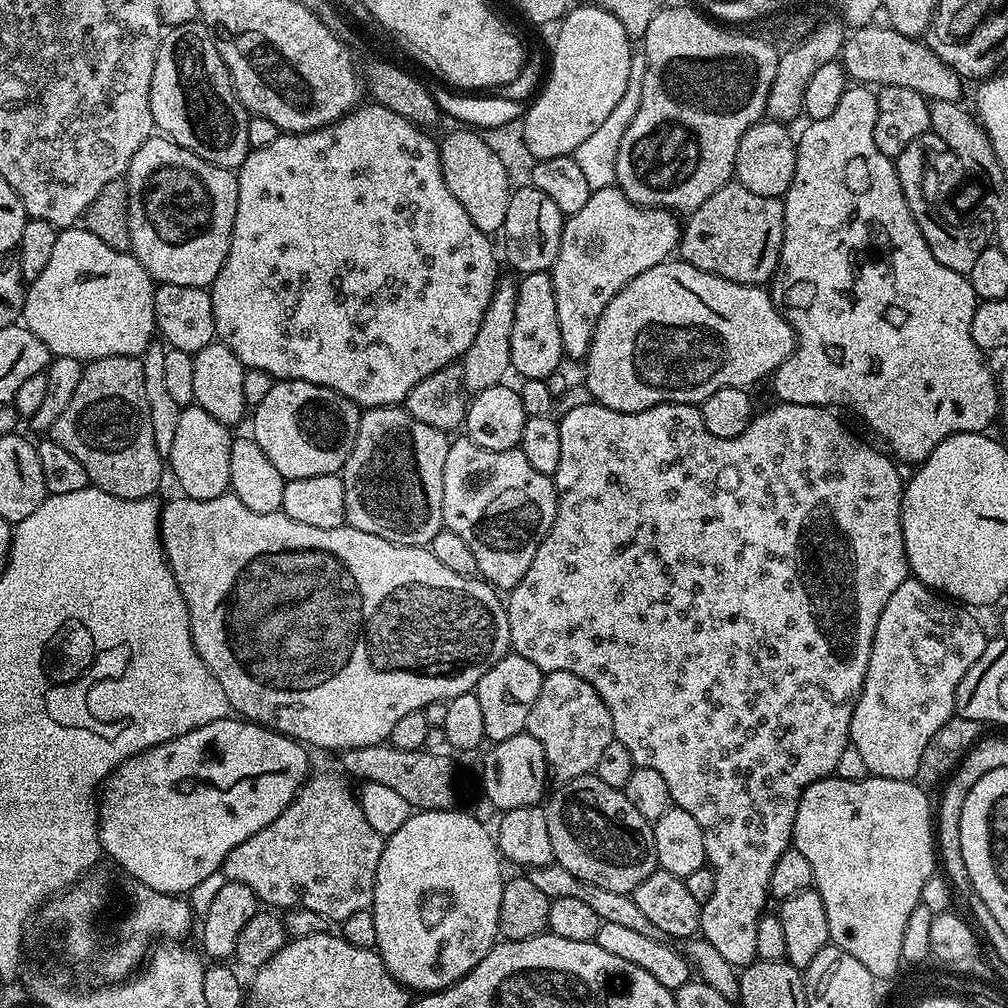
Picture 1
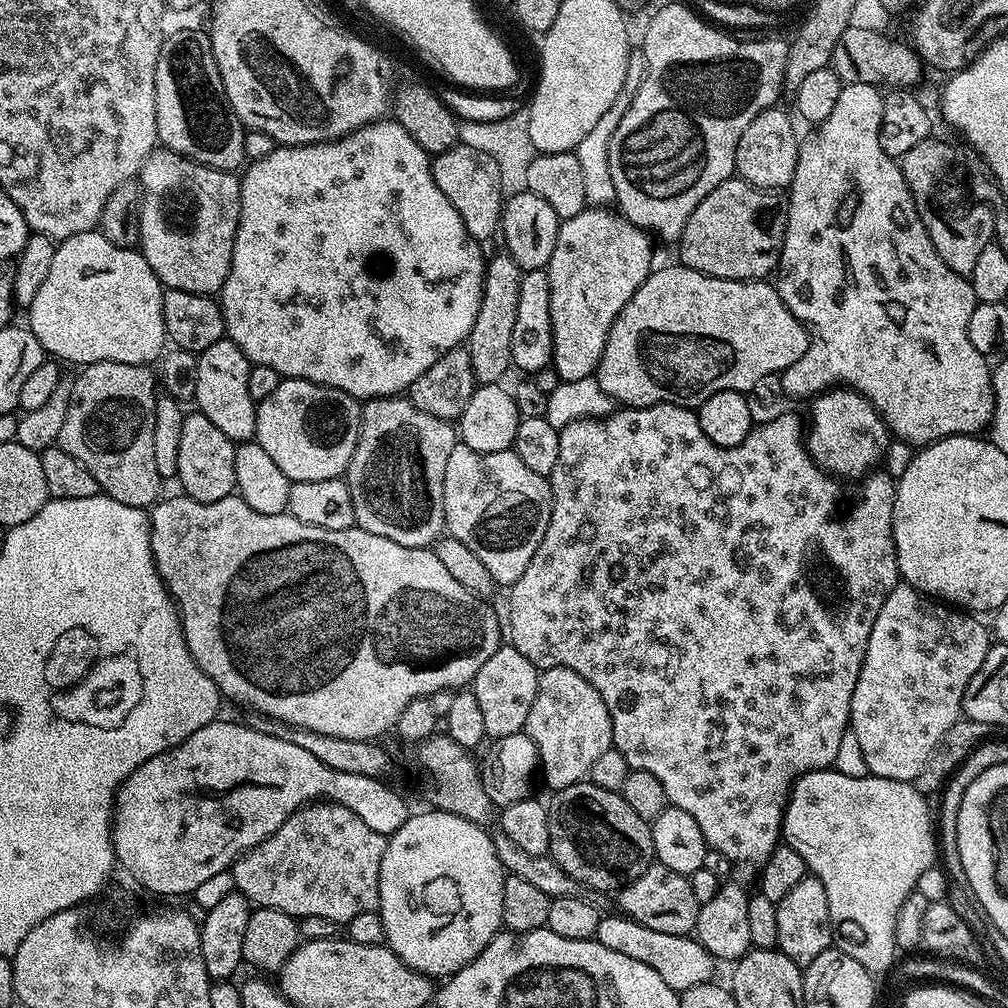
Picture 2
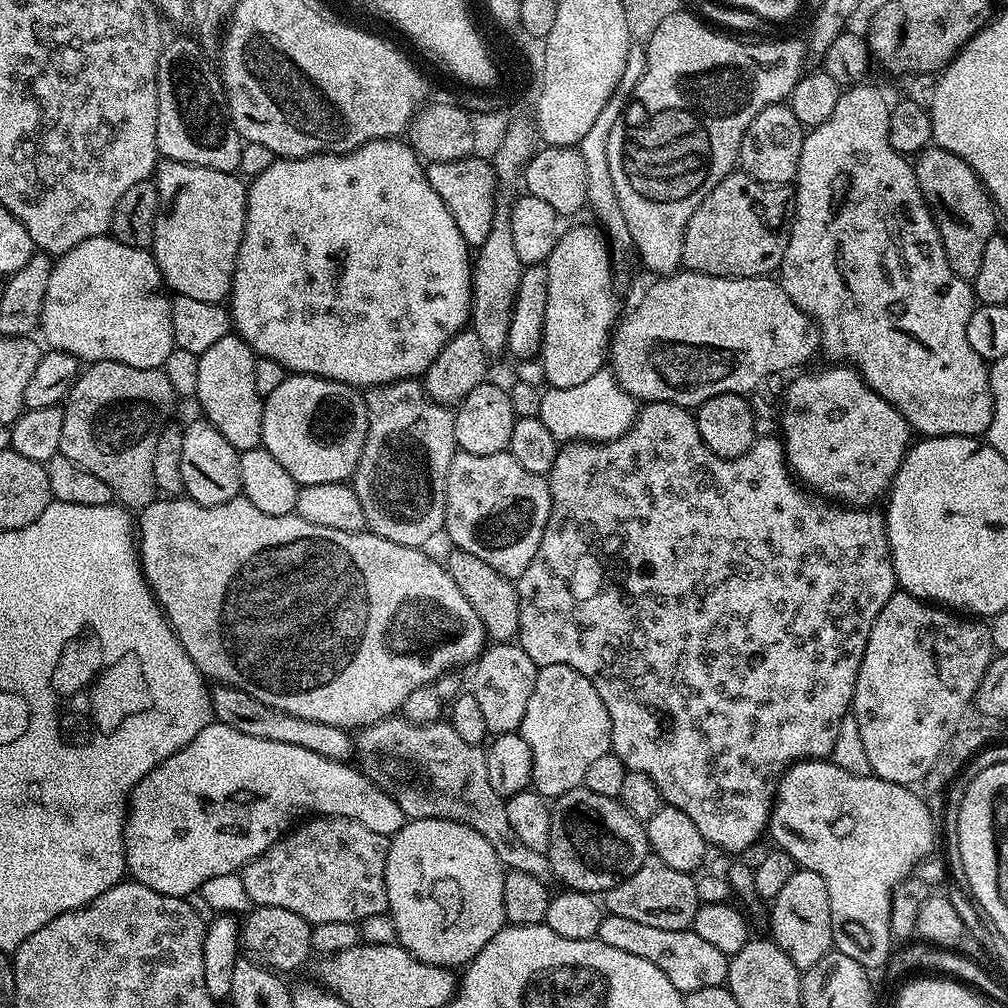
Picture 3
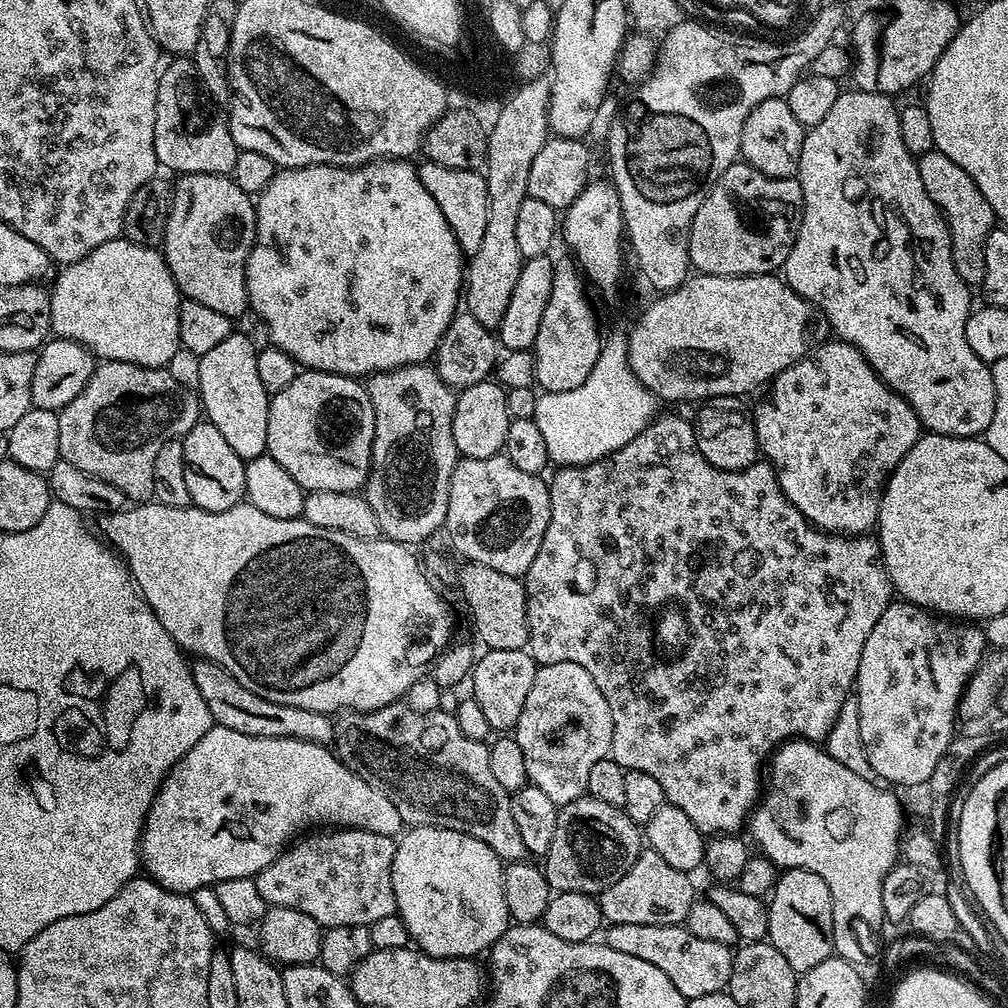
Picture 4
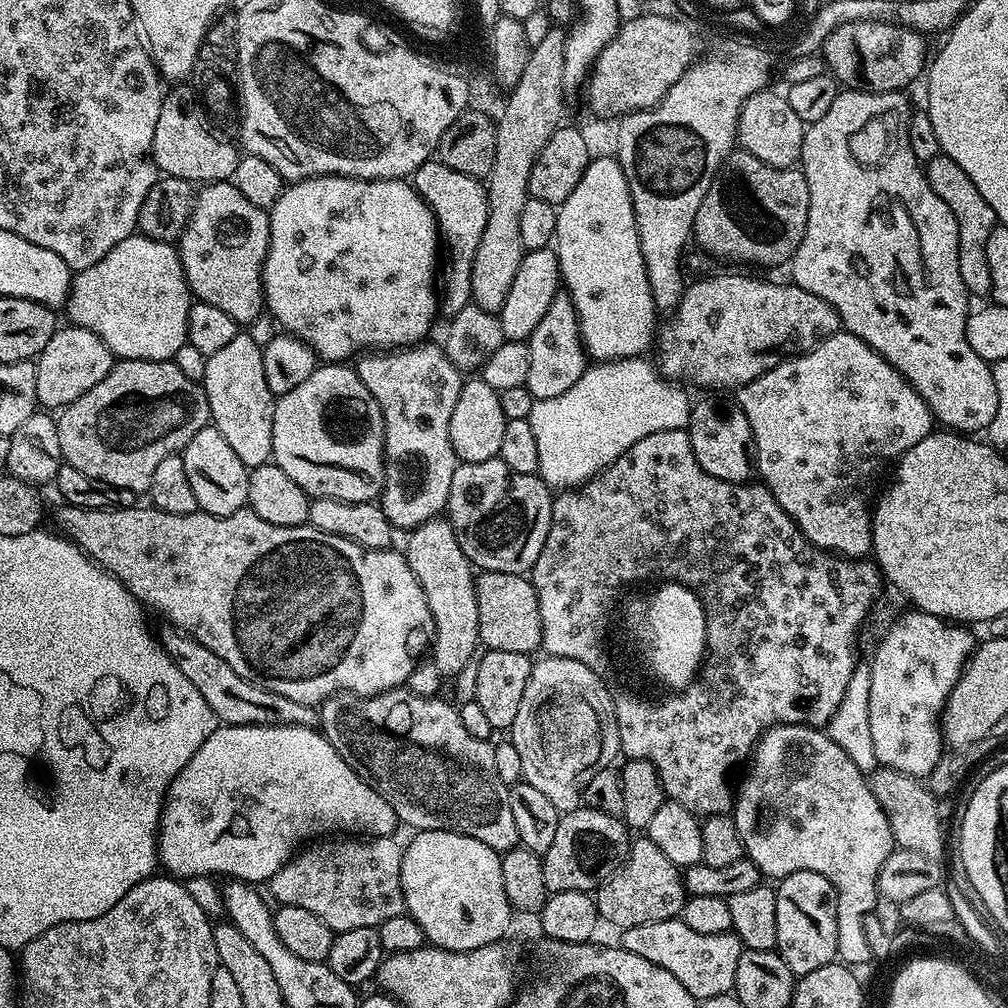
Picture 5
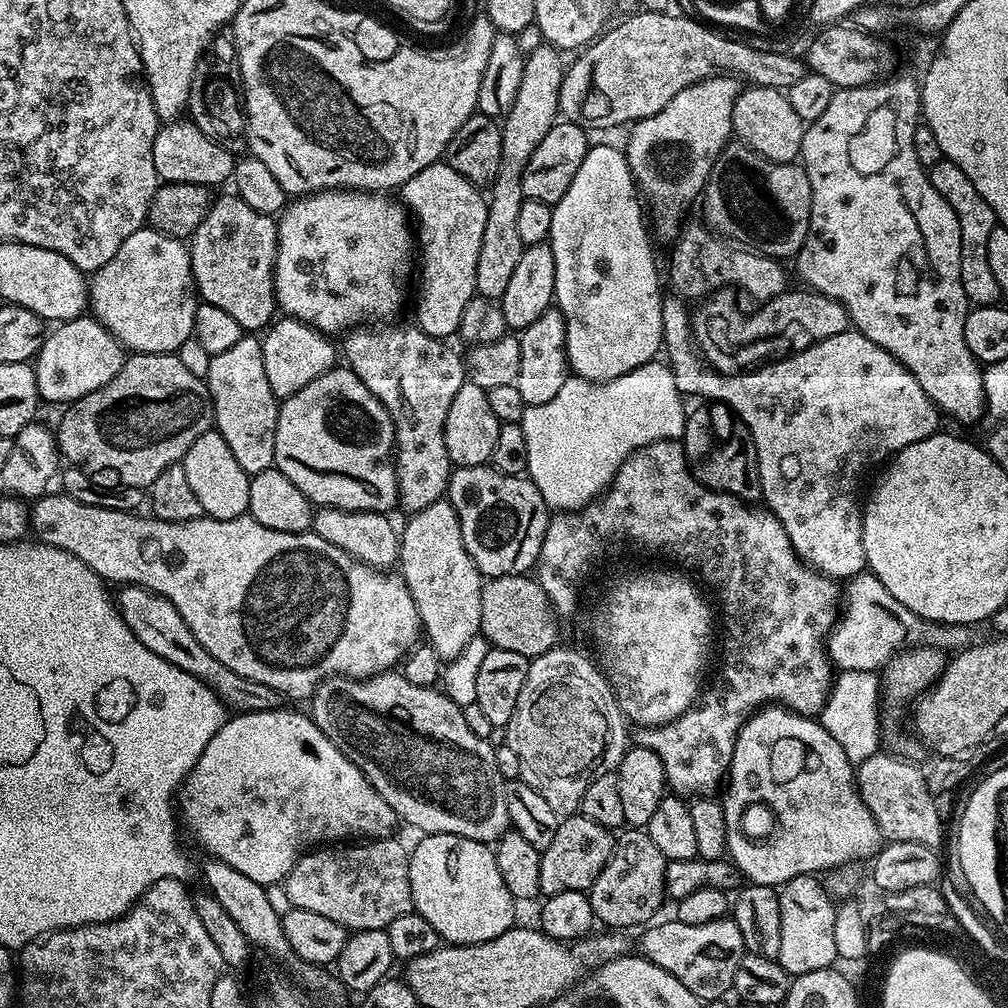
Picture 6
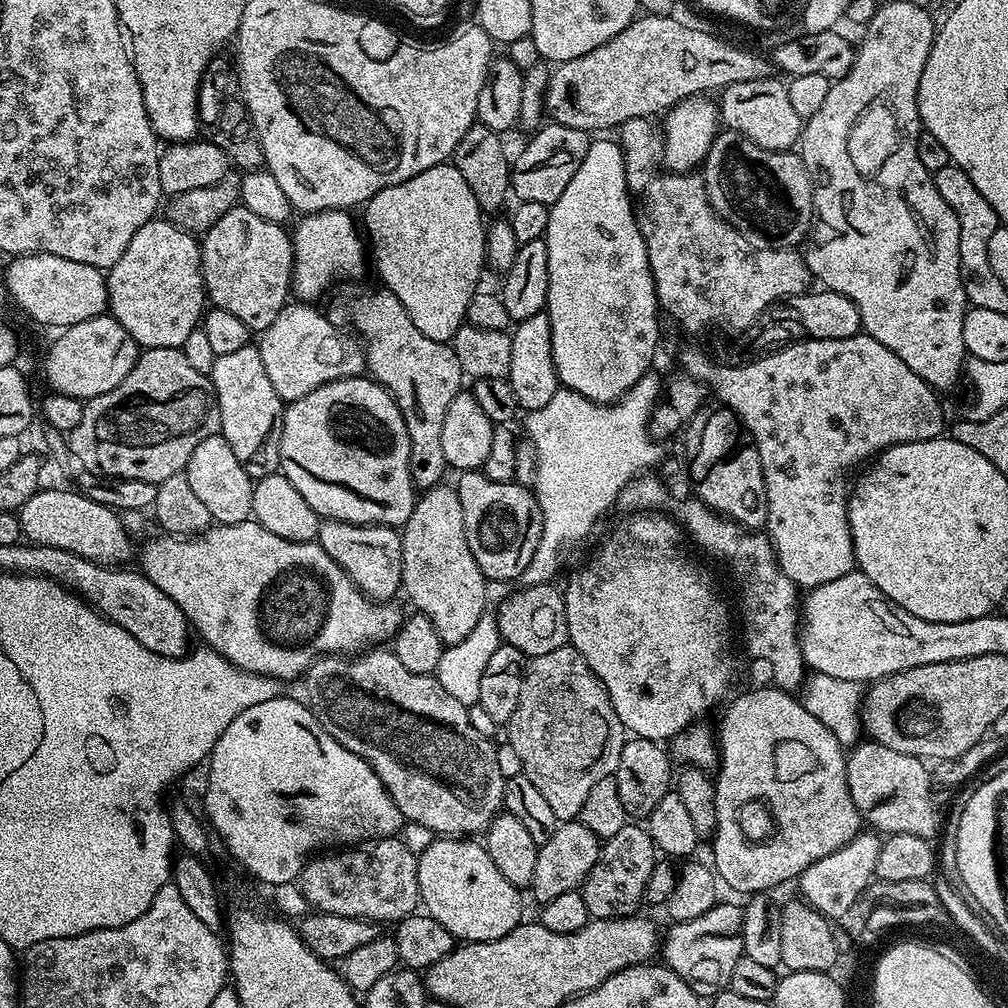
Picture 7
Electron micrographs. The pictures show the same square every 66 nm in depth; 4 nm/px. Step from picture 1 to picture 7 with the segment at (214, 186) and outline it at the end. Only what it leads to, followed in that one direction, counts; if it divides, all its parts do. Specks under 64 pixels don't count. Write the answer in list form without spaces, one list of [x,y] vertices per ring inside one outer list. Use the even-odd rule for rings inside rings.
[[[243,206],[232,208],[200,240],[200,269],[207,299],[236,315],[254,334],[262,333],[289,303],[292,292],[292,238],[287,227],[266,222]]]

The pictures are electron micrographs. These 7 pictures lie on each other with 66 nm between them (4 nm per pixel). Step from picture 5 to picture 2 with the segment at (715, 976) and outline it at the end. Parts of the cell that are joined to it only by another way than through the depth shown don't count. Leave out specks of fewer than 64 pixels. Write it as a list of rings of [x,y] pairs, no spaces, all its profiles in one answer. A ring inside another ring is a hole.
[[[615,914],[616,916],[601,915],[595,939],[602,946],[615,950],[617,954],[626,954],[626,958],[634,958],[655,970],[662,982],[670,986],[678,994],[690,990],[690,986],[713,983],[718,967],[716,957],[712,956],[691,935],[662,934],[659,930],[650,930],[650,926],[642,926],[631,920],[629,916]]]

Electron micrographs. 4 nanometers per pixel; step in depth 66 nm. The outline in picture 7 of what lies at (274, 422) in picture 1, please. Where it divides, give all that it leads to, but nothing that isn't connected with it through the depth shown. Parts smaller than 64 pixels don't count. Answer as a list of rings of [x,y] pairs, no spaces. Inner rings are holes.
[[[361,374],[338,378],[310,390],[284,409],[279,471],[324,520],[402,526],[418,499],[410,474],[410,434],[394,398],[378,381]]]

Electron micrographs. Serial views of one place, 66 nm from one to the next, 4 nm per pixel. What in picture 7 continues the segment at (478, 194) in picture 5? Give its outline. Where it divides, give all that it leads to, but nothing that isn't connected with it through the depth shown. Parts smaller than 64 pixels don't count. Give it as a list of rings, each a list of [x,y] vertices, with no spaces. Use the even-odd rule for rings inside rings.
[[[450,162],[430,166],[430,170],[422,170],[422,174],[414,174],[414,178],[406,178],[406,182],[386,186],[374,194],[363,205],[362,212],[362,228],[370,241],[371,259],[372,256],[376,259],[379,283],[406,306],[410,322],[414,322],[426,338],[434,338],[434,342],[443,344],[452,341],[466,323],[467,308],[481,287],[480,275],[486,269],[486,216],[480,211],[478,198],[474,198],[470,186],[466,186],[466,178],[462,178]]]

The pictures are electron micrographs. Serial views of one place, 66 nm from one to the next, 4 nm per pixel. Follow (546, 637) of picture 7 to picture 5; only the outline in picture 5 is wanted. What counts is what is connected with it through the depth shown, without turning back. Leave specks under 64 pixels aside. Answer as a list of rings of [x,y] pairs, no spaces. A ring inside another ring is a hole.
[[[481,571],[476,576],[476,597],[478,634],[481,645],[487,651],[507,650],[510,654],[527,656],[540,648],[542,618],[538,614],[538,594],[527,575]]]

